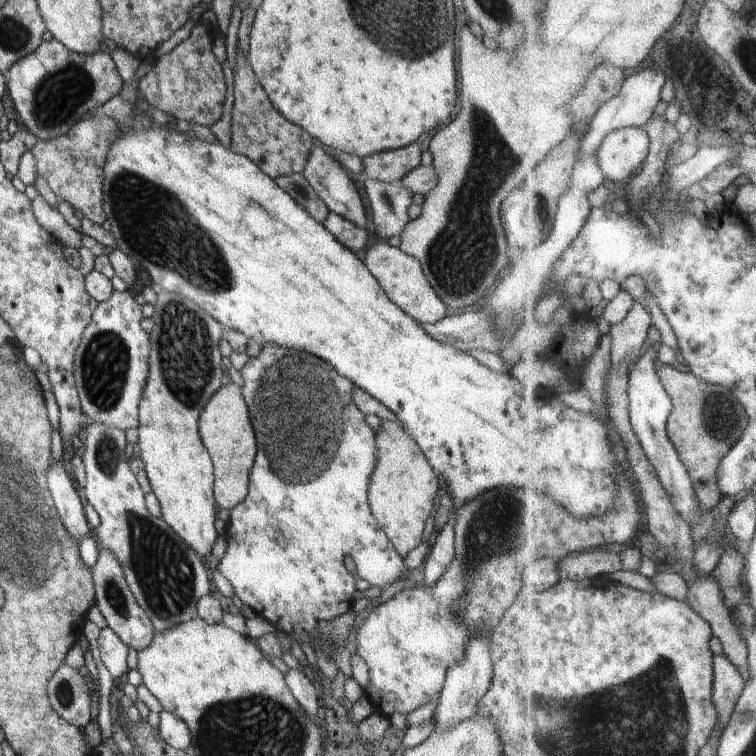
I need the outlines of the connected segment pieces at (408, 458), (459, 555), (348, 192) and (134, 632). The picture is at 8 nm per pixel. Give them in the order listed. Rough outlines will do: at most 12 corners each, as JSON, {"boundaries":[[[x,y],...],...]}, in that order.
{"boundaries":[[[382,420],[368,482],[378,528],[404,559],[422,543],[438,475]],[[629,469],[614,510],[492,488],[456,510],[455,556],[356,629],[386,718],[437,702],[470,632],[496,626],[522,566],[629,544]],[[314,146],[302,174],[329,212],[367,230],[354,176]],[[99,549],[95,605],[132,655],[156,632],[114,552]]]}

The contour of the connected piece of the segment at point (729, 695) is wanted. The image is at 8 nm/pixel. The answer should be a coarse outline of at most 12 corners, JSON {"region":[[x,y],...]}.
{"region":[[715,655],[714,704],[724,732],[746,688],[730,659]]}

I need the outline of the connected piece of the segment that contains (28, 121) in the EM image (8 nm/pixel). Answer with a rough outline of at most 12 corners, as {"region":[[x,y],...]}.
{"region":[[53,38],[4,74],[37,140],[116,96],[110,54]]}

